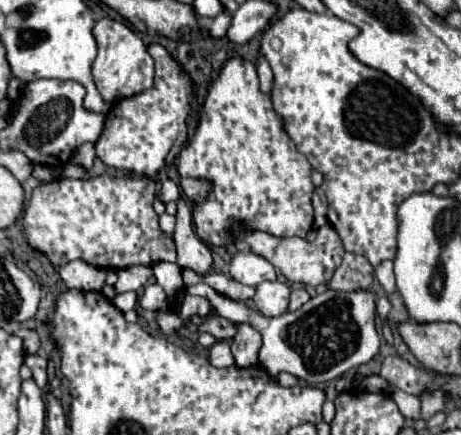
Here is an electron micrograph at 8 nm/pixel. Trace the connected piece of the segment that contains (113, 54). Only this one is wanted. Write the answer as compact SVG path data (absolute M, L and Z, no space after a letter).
M104 17L96 21L92 35L98 43L98 55L92 63L92 77L102 99L114 101L118 97L130 97L150 89L150 83L154 83L154 59L142 39L128 25Z

